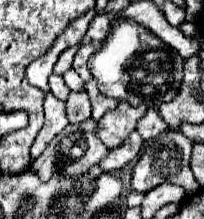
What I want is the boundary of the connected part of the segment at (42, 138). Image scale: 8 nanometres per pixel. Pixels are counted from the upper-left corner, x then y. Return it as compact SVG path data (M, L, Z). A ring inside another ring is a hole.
M46 93L44 113L46 113L46 121L32 145L32 157L38 157L46 149L46 145L68 125L64 103L60 99L56 99L52 93Z

